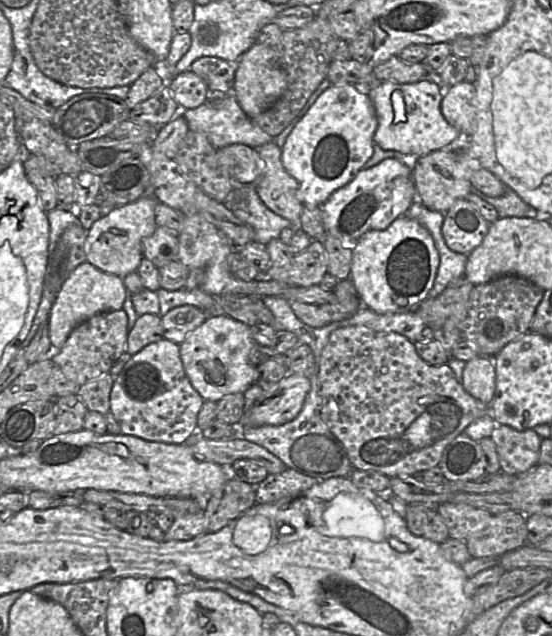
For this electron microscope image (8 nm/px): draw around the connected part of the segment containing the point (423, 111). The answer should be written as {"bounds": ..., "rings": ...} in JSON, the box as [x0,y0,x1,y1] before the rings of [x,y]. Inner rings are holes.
{"bounds":[368,78,461,158],"rings":[[[425,78],[415,83],[380,81],[368,93],[378,119],[374,143],[385,151],[395,151],[408,158],[421,158],[433,151],[448,147],[458,139],[461,133],[444,118],[441,112],[443,89],[444,87],[436,79],[431,78]],[[394,92],[402,94],[407,116],[405,122],[396,124],[394,124],[395,113],[392,106]]]}

